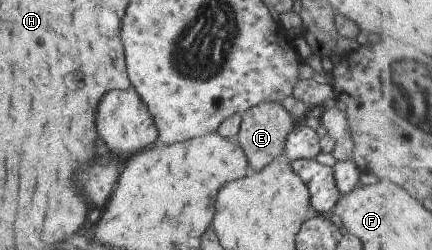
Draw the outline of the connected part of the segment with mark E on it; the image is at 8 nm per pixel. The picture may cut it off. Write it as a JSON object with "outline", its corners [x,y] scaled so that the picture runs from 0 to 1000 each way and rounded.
{"outline":[[[602,408],[588,432],[560,448],[556,500],[544,548],[544,576],[560,600],[569,624],[572,660],[579,680],[606,680],[620,648],[634,632],[657,636],[655,580],[662,536],[676,520],[681,492],[667,440],[657,440],[653,408]]]}

